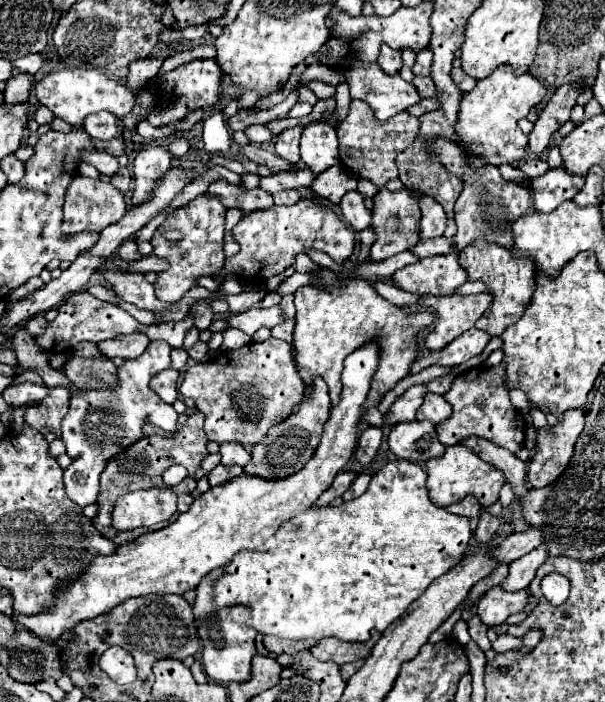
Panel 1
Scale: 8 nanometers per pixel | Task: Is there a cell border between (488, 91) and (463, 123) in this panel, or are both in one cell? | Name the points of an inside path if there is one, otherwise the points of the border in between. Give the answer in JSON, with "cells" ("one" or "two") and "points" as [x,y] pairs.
{"cells":"one","points":[[480,106]]}

